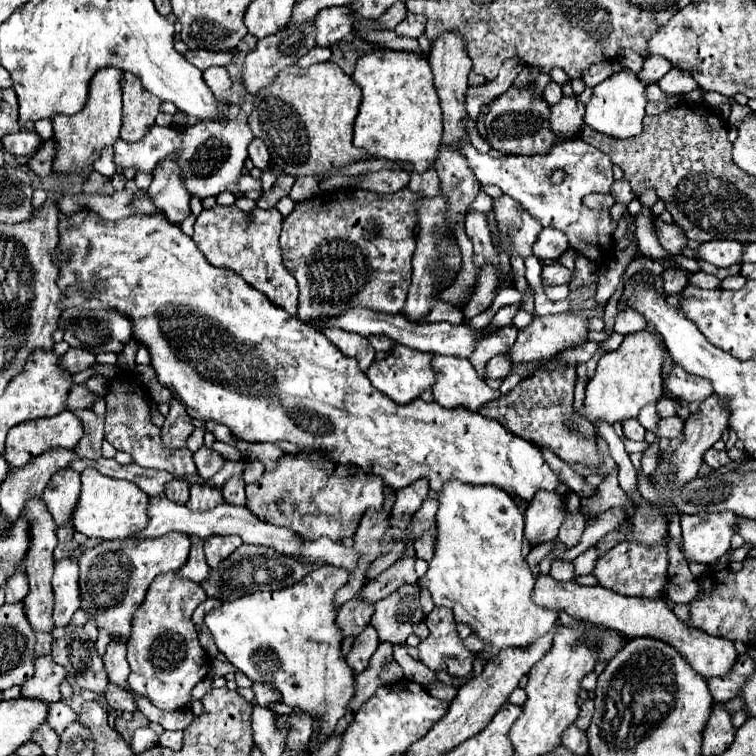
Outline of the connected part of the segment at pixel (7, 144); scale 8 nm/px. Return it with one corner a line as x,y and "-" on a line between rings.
20,130
14,134
8,134
2,138
2,144
6,148
6,152
20,156
20,154
32,154
34,150
38,150
38,146
42,144
42,138
38,136
36,130

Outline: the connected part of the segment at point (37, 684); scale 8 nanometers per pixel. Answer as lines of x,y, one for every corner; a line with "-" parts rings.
40,656
34,660
34,676
22,684
22,698
40,700
40,702
58,702
60,696
60,684
66,678
66,670
52,662
50,656

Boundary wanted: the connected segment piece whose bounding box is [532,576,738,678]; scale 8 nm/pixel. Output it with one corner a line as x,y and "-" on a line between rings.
538,576
534,584
534,604
546,606
556,612
566,612
576,620
590,622
594,626
614,628
630,638
646,636
646,638
658,638
666,644
670,644
686,662
702,676
724,676
736,662
738,652
734,650
734,644
726,638
710,636
698,628
686,626
676,614
668,608
668,604
662,598
638,598
638,596
624,596
612,590
606,590
602,586
582,586
576,580
570,582
558,582
550,576

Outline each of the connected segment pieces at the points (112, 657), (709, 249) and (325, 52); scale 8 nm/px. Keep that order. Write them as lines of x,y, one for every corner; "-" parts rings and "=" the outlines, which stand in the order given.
110,642
104,654
104,670
108,680
120,688
128,690
128,660
126,660
126,644
124,642
=
712,240
712,242
704,242
698,246
698,254
702,260
714,264
714,266
732,266
732,264
740,264
742,262
742,254
744,254
744,244
742,242
734,242
734,240
=
314,46
306,56
302,56
298,60
298,66
304,68
304,66
312,66
316,62
326,62
330,58
332,58
332,50
330,48
318,48
318,46

